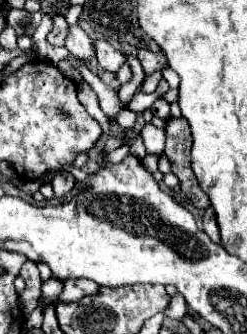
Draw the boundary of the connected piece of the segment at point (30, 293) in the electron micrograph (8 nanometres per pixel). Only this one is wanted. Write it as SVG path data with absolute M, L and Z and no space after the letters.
M25 261L19 275L25 279L25 289L19 293L19 306L25 315L29 315L41 297L41 277L33 261Z

